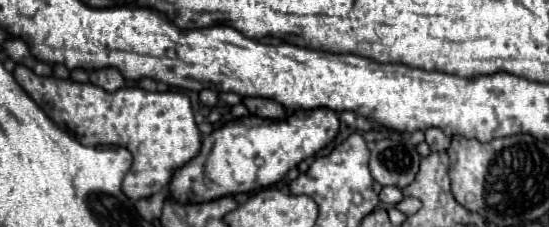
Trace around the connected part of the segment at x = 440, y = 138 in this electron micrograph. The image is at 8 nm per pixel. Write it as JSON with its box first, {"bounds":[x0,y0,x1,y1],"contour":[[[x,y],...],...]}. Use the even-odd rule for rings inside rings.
{"bounds":[425,128,449,152],"contour":[[[431,128],[431,130],[425,130],[425,142],[429,144],[431,150],[441,152],[441,150],[447,150],[447,146],[449,146],[449,136],[445,136],[445,134],[443,134],[441,130],[437,130],[437,128]]]}

